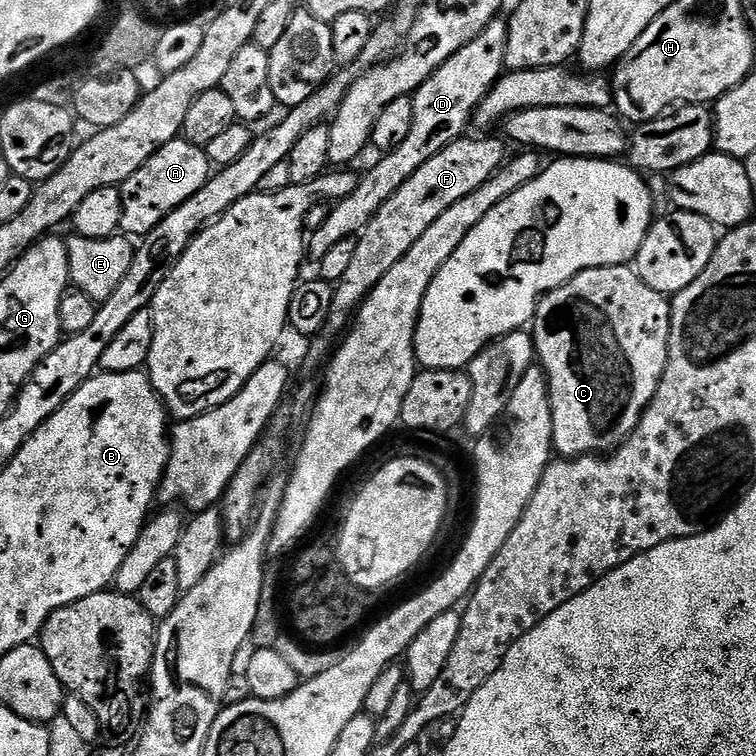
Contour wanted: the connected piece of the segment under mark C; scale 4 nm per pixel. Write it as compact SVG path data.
M615 264L601 268L587 268L578 273L570 282L558 286L552 292L546 292L540 297L536 306L536 315L532 317L530 331L532 340L536 343L536 354L539 367L548 373L548 389L552 403L552 431L553 449L561 457L575 458L577 456L590 456L593 454L611 454L621 448L632 436L644 412L656 396L660 383L664 378L664 371L668 365L668 347L670 346L670 326L672 325L672 306L669 297L662 295L658 290L646 286L642 282L639 272L628 264Z

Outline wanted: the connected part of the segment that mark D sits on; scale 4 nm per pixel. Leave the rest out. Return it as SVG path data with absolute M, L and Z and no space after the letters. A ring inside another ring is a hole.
M497 18L482 30L474 42L462 46L447 60L433 76L416 89L411 97L414 106L414 118L410 134L406 142L398 146L398 150L381 155L380 161L369 170L365 176L359 177L356 189L349 196L331 205L326 222L318 226L318 230L310 233L306 240L306 252L313 261L319 262L325 258L334 246L338 246L344 239L359 237L364 228L382 210L382 206L400 189L419 168L434 154L438 154L446 146L461 139L464 132L473 123L476 108L486 98L486 94L500 81L506 71L506 42L508 41L508 21Z

